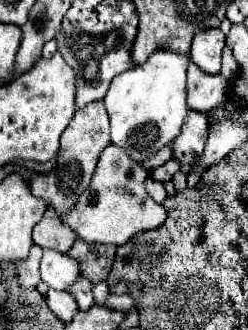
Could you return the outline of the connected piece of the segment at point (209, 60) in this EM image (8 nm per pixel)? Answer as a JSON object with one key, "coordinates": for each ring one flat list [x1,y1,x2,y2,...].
{"coordinates":[[220,29,200,31,192,39,190,59,196,63,204,73,220,73,220,59,222,49,226,45,226,35]]}

